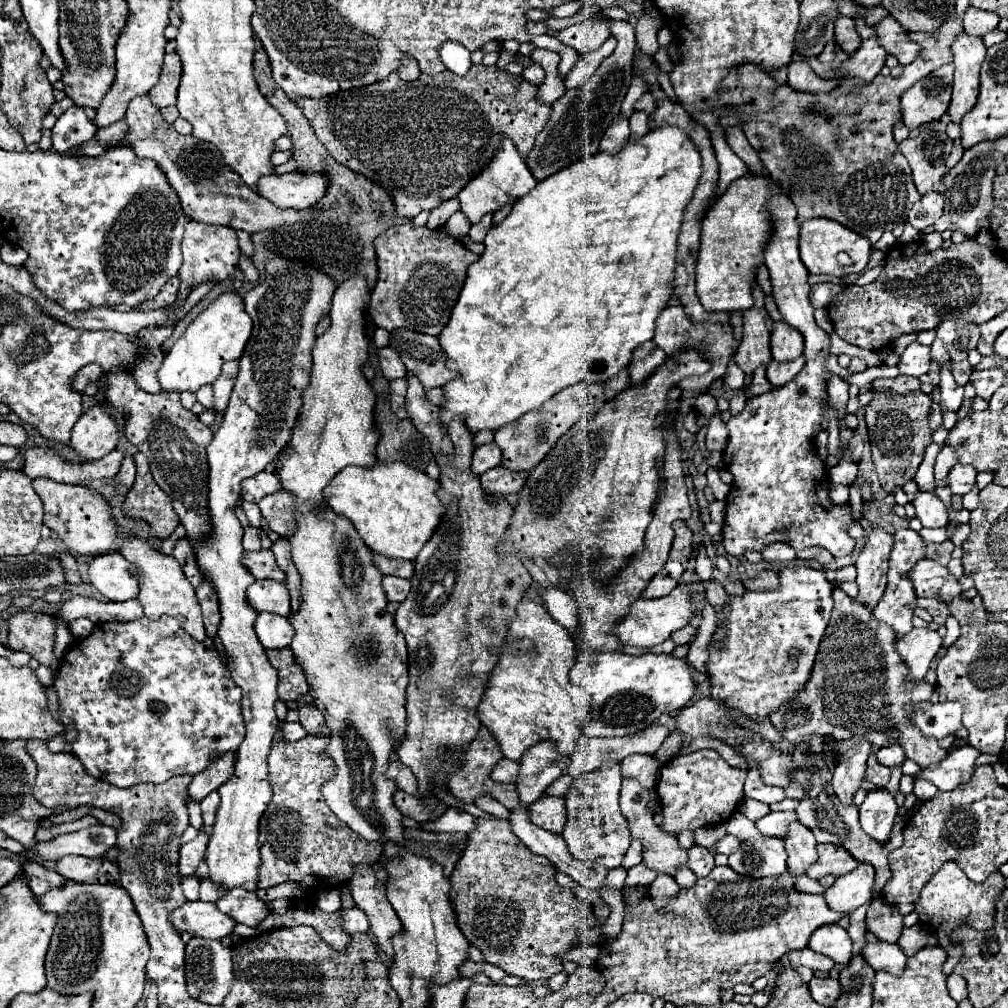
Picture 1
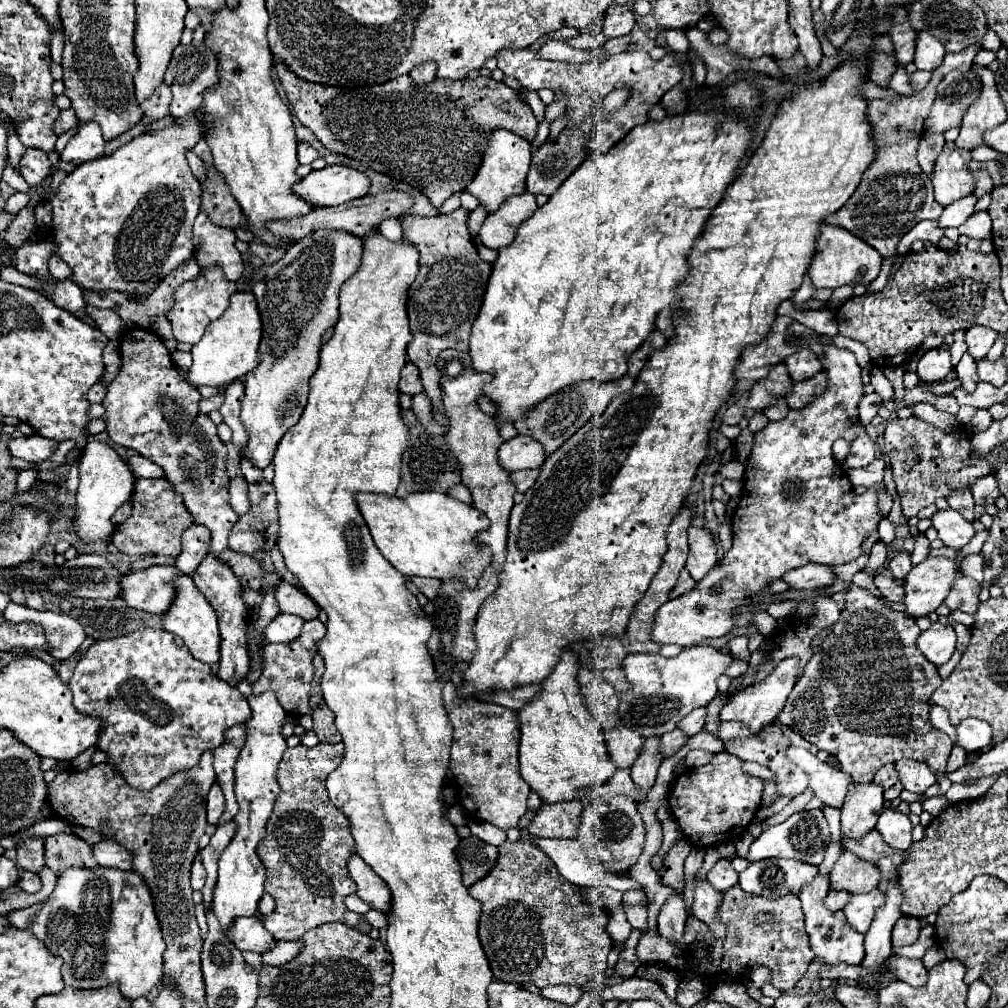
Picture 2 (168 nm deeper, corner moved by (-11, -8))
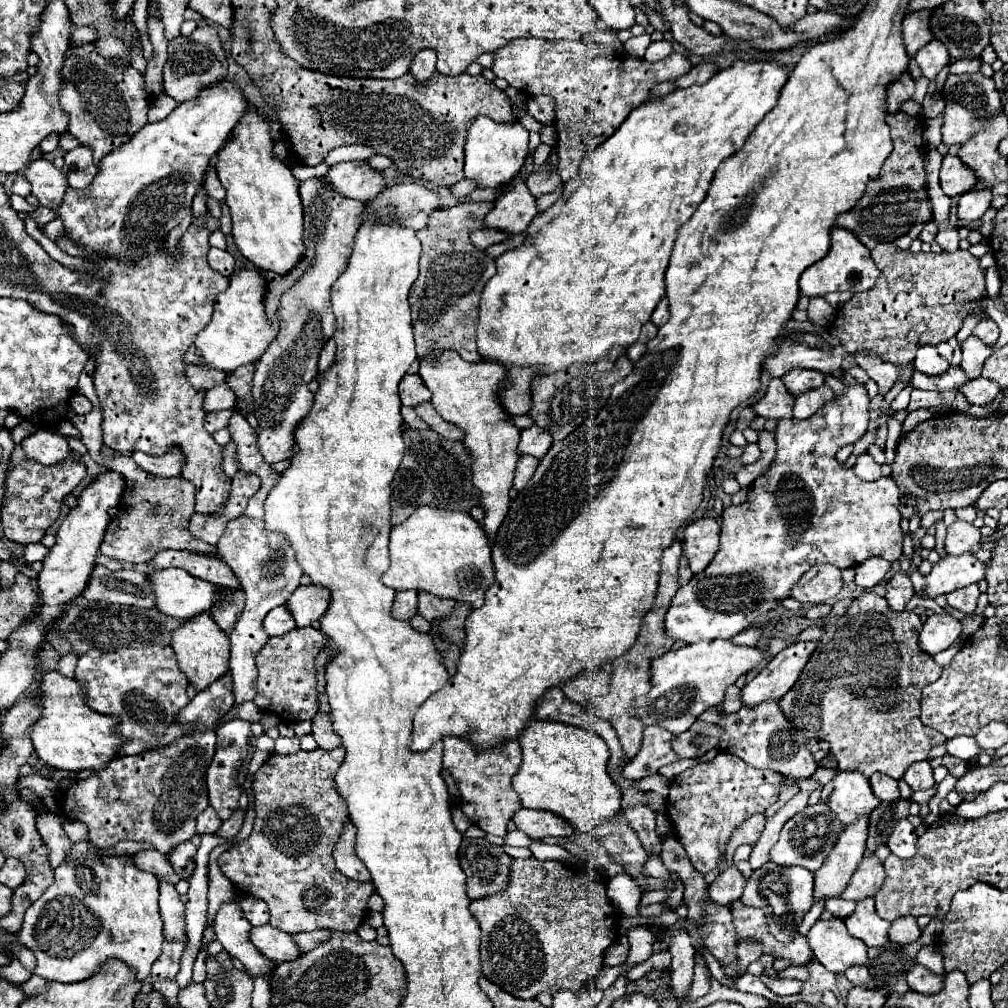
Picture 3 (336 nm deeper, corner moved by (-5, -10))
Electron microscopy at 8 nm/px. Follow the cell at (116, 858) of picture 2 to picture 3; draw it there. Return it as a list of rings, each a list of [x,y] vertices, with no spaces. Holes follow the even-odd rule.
[[[140,850],[140,852],[132,854],[130,858],[144,872],[150,872],[150,874],[154,874],[158,878],[164,876],[164,878],[168,878],[174,884],[180,880],[180,876],[172,870],[170,862],[166,862],[166,858],[158,850]]]

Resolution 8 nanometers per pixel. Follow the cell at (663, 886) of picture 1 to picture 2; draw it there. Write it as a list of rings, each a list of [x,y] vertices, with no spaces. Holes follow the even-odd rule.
[[[676,892],[666,900],[658,914],[658,932],[668,942],[680,942],[684,936],[686,926],[686,908],[684,908],[684,896],[682,892]]]

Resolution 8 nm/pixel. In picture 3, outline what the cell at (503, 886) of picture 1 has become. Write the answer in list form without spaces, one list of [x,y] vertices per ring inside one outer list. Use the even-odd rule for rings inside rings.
[[[534,856],[512,858],[506,890],[490,898],[472,900],[470,912],[478,918],[482,930],[480,958],[484,976],[518,998],[534,998],[538,992],[554,992],[556,988],[580,992],[594,984],[604,964],[604,952],[618,938],[618,916],[606,896],[606,880],[602,874],[582,876],[562,862],[542,862]]]

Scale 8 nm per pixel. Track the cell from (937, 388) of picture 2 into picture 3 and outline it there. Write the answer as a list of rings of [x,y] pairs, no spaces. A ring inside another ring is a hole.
[[[979,377],[963,384],[960,391],[970,404],[985,406],[992,402],[1000,392],[998,387],[997,382]]]

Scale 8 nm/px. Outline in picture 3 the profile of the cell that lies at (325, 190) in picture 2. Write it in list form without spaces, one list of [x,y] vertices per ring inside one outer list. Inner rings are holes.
[[[340,162],[334,164],[324,176],[324,184],[330,184],[338,194],[360,202],[372,200],[386,188],[382,174],[370,168],[366,162]]]

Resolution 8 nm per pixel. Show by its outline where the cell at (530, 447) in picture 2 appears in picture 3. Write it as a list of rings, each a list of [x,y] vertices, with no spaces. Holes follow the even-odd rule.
[[[532,426],[532,428],[526,428],[526,430],[520,432],[520,440],[518,440],[516,452],[520,456],[534,456],[534,458],[540,460],[550,446],[552,446],[550,432],[540,430],[538,426]]]

